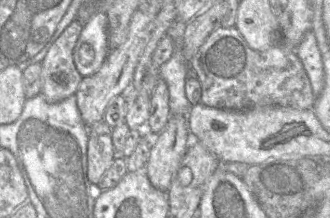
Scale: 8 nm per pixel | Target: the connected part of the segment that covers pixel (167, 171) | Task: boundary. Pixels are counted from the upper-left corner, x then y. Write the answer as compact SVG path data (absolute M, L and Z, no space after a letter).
M172 114L151 147L146 172L150 183L156 189L164 192L169 190L172 176L186 153L189 132L187 119Z

